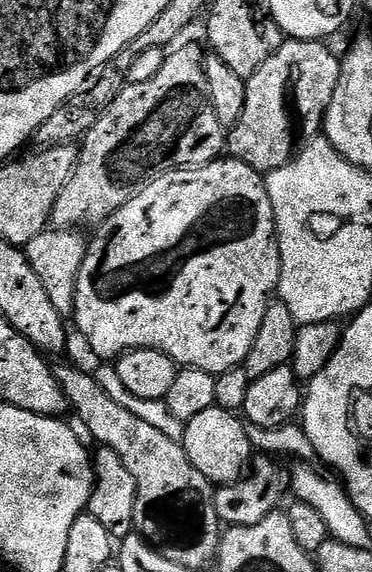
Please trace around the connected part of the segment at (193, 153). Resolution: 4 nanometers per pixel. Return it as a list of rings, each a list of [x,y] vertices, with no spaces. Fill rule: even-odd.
[[[196,43],[179,47],[165,54],[162,69],[158,69],[150,81],[128,83],[124,92],[105,111],[101,111],[100,118],[79,144],[76,168],[72,170],[70,181],[66,181],[58,201],[54,201],[50,220],[53,228],[95,228],[130,202],[145,181],[166,171],[202,167],[221,158],[226,147],[226,129],[218,121],[218,113],[214,113],[214,105],[208,95],[204,72],[205,48]]]

